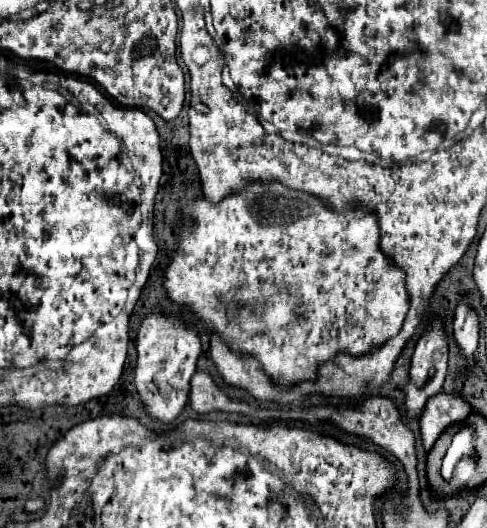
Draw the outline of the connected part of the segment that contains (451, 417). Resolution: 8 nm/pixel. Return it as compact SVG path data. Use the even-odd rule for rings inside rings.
M444 392L434 396L434 400L430 400L426 412L420 418L420 434L422 434L424 450L430 452L438 436L446 428L464 422L468 414L470 414L470 406L460 396L444 394Z

